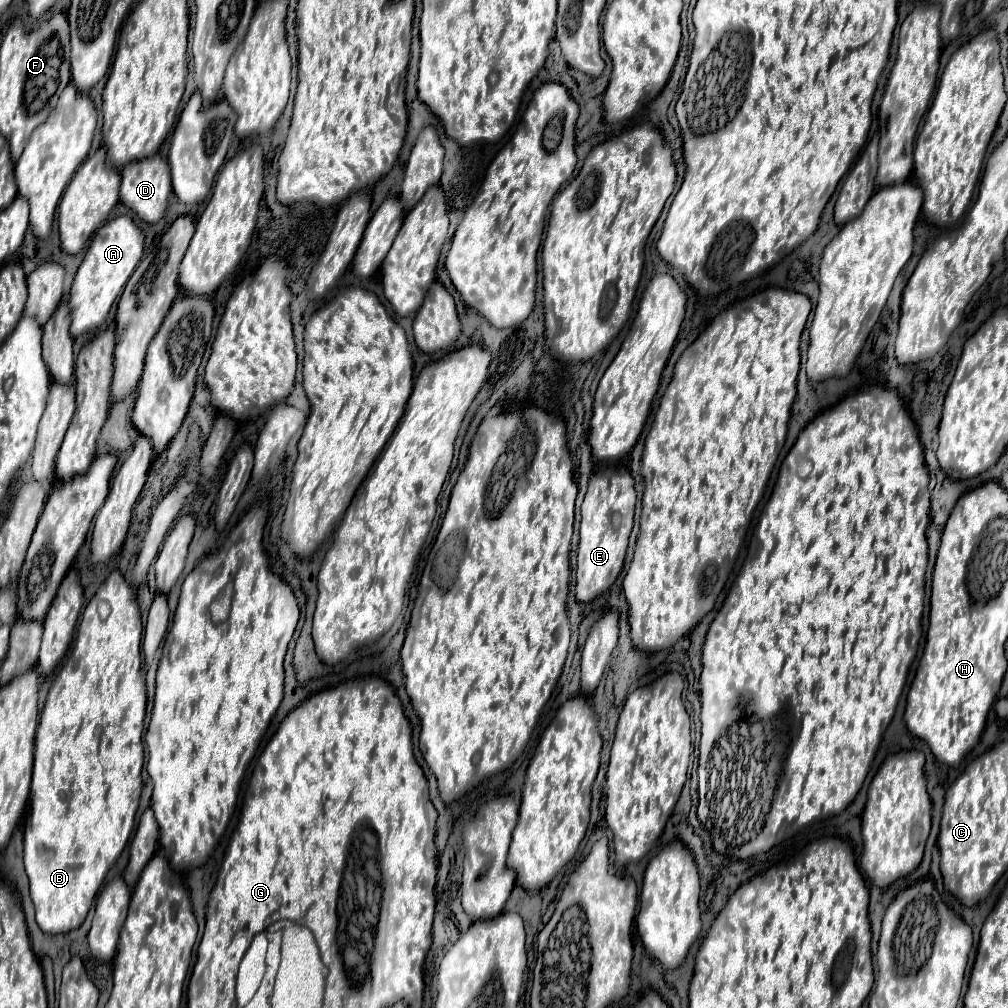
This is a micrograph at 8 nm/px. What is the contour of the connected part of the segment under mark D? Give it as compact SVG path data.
M161 155L145 157L145 161L131 161L121 169L121 201L133 209L143 221L157 223L165 209L167 209L167 197L171 193L171 173L169 165Z

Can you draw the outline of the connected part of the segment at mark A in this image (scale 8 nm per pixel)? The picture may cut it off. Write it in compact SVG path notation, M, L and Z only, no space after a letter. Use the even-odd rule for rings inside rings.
M117 215L115 219L107 221L101 229L97 229L71 287L69 307L73 309L73 323L71 323L73 337L93 331L105 323L113 301L123 293L127 279L141 261L143 247L145 247L143 231L127 215Z

